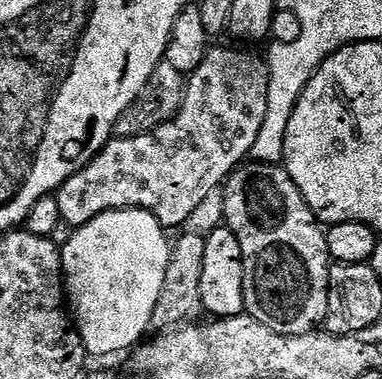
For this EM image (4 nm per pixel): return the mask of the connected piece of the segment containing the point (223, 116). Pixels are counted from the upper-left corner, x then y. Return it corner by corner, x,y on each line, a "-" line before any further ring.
216,46
207,49
204,60
189,75
182,106
170,121
161,122
147,134
107,142
86,167
61,186
56,192
56,211
63,223
77,228
110,210
147,210
164,228
185,227
204,196
215,193
231,172
250,158
252,144
256,144
260,128
264,128
264,116
268,116
270,67
254,54

